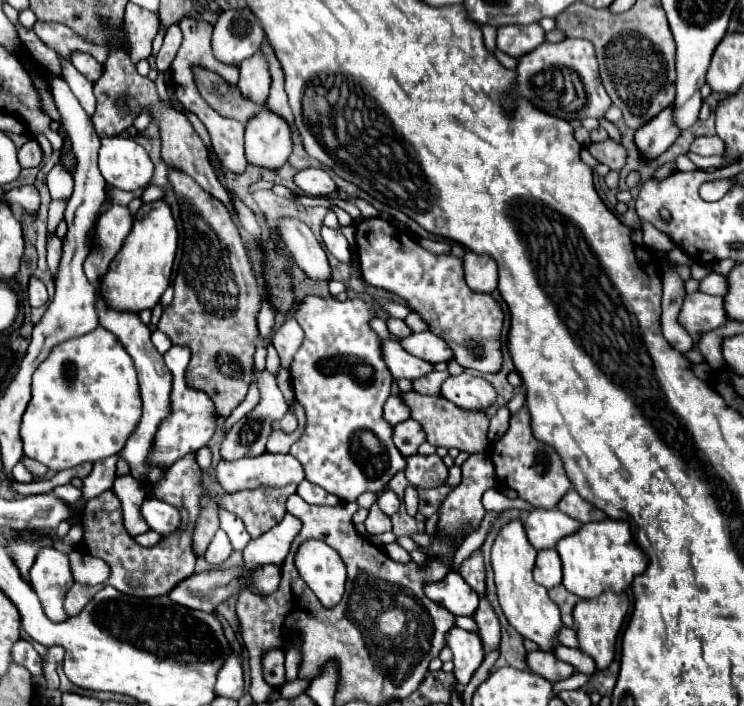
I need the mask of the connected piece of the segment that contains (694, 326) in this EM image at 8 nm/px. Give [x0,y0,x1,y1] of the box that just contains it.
[677,292,727,348]

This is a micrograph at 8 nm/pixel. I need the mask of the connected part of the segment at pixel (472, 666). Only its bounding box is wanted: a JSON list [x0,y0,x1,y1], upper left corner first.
[447,628,485,686]

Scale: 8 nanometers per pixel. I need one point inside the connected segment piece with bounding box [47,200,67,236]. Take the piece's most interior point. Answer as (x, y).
(56, 210)

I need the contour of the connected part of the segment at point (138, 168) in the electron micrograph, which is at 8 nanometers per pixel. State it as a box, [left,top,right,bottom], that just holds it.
[99,138,153,192]

